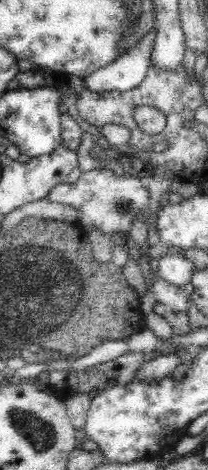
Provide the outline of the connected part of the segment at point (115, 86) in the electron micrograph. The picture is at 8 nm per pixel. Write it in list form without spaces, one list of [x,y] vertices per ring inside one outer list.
[[[156,27],[151,28],[134,48],[128,49],[114,64],[92,72],[91,76],[84,79],[88,93],[127,92],[138,88],[146,79],[151,66],[151,52],[157,33]]]

